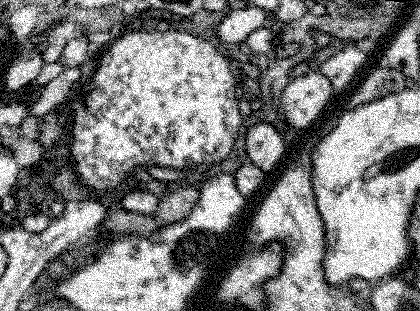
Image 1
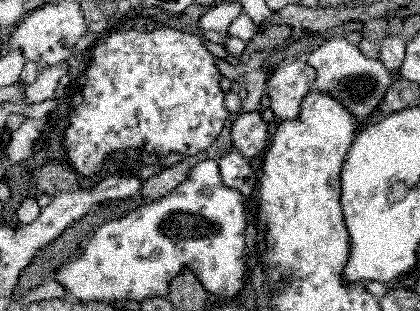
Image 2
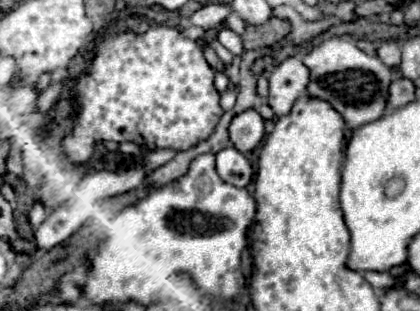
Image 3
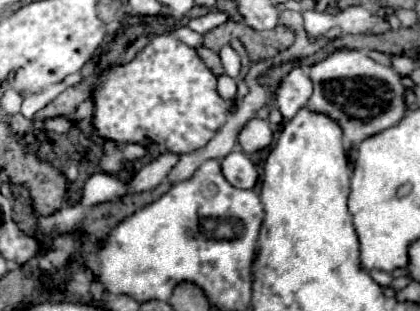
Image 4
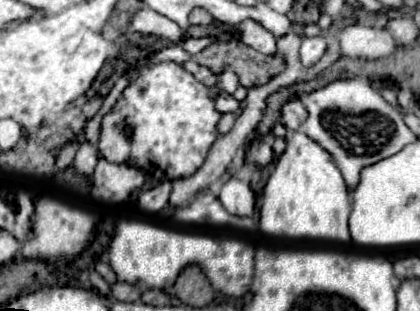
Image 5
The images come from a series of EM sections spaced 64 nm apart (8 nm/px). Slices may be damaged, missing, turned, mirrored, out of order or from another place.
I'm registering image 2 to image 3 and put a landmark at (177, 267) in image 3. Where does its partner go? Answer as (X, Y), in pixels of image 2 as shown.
(184, 270)

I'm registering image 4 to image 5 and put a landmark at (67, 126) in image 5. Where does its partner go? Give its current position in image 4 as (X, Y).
(70, 102)

